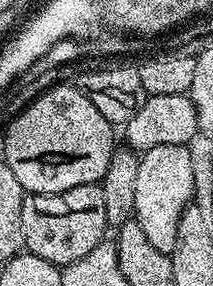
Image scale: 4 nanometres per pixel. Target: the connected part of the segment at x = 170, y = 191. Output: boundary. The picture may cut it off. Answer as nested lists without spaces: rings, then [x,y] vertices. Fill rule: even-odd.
[[[165,144],[141,153],[136,181],[133,219],[140,224],[148,242],[156,250],[169,254],[176,243],[176,228],[185,208],[195,199],[196,181],[192,172],[192,154],[184,144]]]

